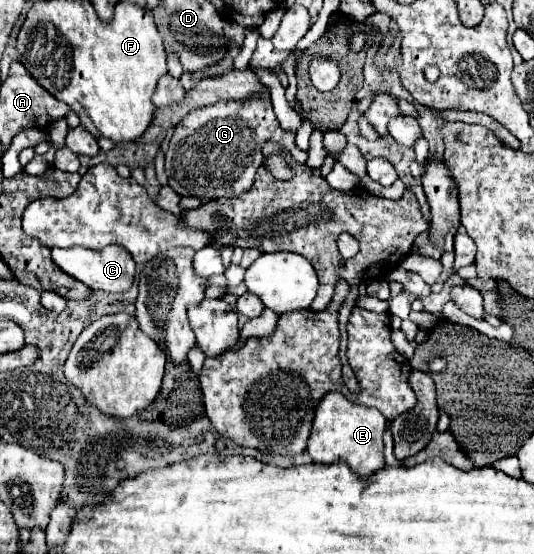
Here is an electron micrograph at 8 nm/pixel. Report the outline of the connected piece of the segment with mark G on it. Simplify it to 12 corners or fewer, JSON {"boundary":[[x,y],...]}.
{"boundary":[[271,107],[189,113],[165,153],[169,187],[203,201],[251,189],[265,141],[295,145]]}

